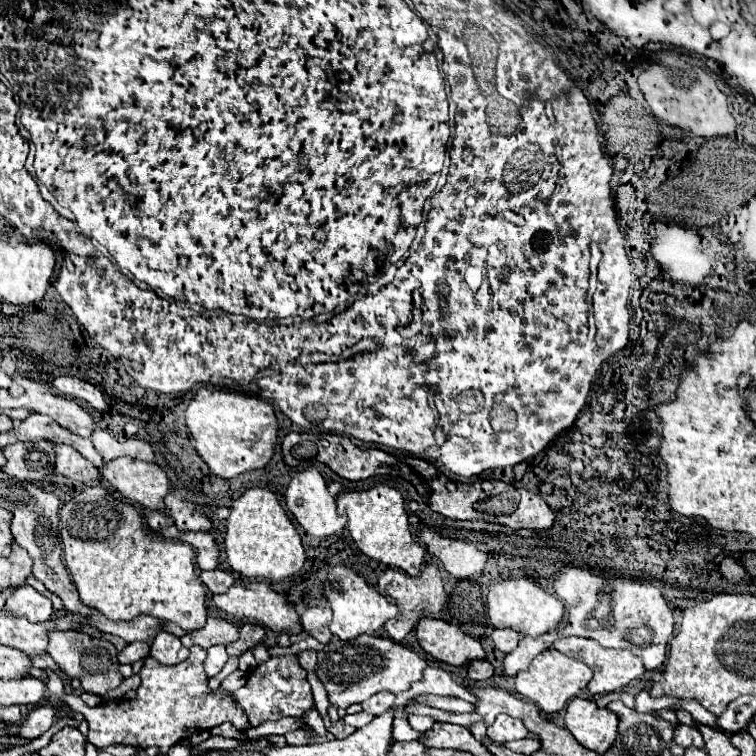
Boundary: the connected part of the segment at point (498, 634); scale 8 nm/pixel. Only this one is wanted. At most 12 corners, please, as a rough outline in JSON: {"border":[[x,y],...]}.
{"border":[[511,628],[493,630],[497,650],[517,648],[519,634]]}

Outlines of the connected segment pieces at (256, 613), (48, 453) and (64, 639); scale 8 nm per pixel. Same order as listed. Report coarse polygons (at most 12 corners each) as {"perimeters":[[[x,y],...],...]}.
{"perimeters":[[[239,582],[213,602],[233,618],[289,636],[301,618],[265,582]],[[55,442],[3,448],[3,472],[39,482],[53,474]],[[51,632],[47,652],[85,692],[103,696],[123,674],[111,642]]]}

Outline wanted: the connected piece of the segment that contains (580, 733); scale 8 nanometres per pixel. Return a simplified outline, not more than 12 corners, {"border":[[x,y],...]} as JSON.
{"border":[[589,698],[567,704],[565,726],[581,746],[605,754],[617,716]]}

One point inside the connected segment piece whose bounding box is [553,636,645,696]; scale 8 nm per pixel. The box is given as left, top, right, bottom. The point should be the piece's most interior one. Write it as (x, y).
(613, 669)

